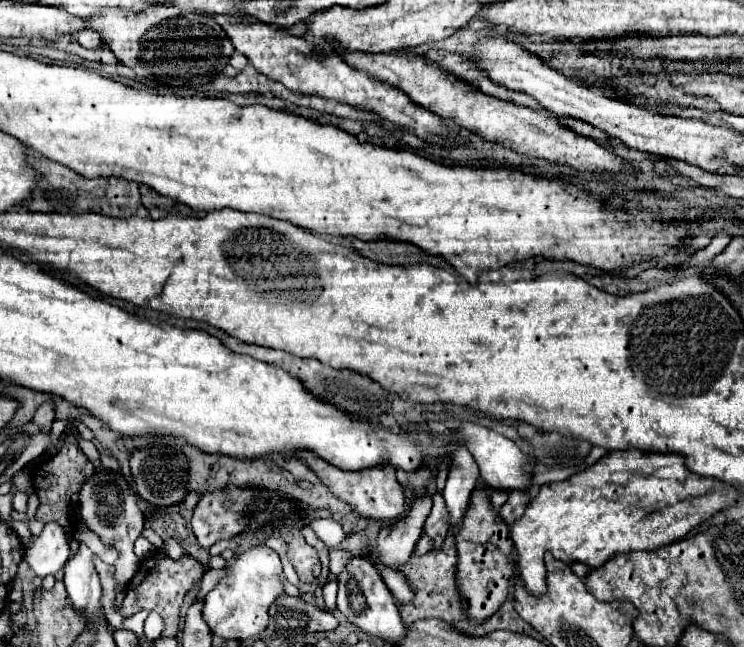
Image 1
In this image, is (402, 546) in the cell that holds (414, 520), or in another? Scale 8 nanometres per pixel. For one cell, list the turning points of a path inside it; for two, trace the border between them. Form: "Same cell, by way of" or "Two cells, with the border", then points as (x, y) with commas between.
Same cell, by way of (412, 533)

